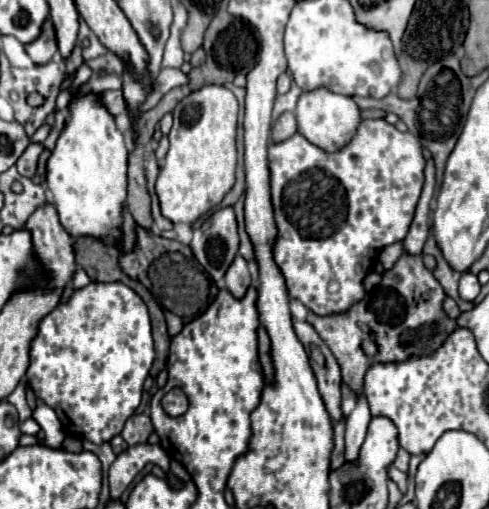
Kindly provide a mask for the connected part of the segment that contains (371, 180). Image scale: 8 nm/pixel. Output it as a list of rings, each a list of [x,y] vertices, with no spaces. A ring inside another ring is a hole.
[[[364,120],[356,132],[356,136],[352,138],[352,142],[342,148],[340,152],[324,152],[320,148],[316,148],[314,144],[310,144],[304,136],[294,134],[292,138],[280,142],[280,144],[270,144],[268,146],[268,168],[270,168],[270,196],[272,196],[272,210],[274,210],[274,220],[276,220],[276,240],[272,246],[272,254],[274,254],[274,262],[280,268],[284,280],[286,280],[286,288],[290,298],[300,300],[306,308],[310,308],[312,312],[326,316],[326,314],[334,314],[334,312],[344,312],[346,308],[350,308],[350,304],[356,304],[358,300],[362,300],[364,296],[364,286],[362,280],[364,276],[372,270],[376,256],[380,254],[382,248],[402,240],[410,228],[410,222],[414,218],[414,208],[418,204],[420,192],[422,192],[422,184],[424,184],[424,156],[422,156],[422,144],[420,140],[410,134],[410,132],[398,132],[392,124],[388,124],[386,120]]]

